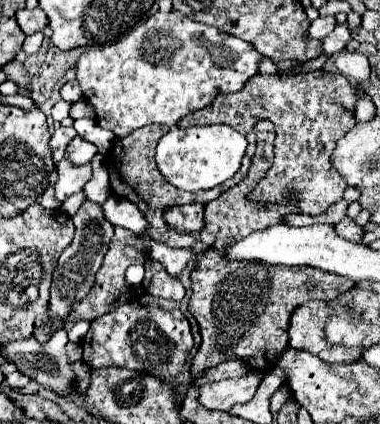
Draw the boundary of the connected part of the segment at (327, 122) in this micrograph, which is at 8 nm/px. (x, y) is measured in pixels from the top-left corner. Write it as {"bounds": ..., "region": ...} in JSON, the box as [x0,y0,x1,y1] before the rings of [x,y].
{"bounds":[180,69,362,215],"region":[[[318,69],[300,75],[254,75],[246,87],[238,93],[218,95],[212,105],[190,113],[180,125],[224,124],[237,131],[241,122],[252,122],[252,113],[258,113],[260,119],[270,119],[276,127],[274,141],[274,161],[266,171],[266,177],[256,185],[248,201],[256,203],[290,203],[294,201],[298,213],[304,215],[322,215],[330,205],[342,199],[346,181],[330,165],[330,155],[336,147],[336,141],[356,125],[356,103],[362,95],[362,89],[350,83],[344,75],[334,69]]]}

